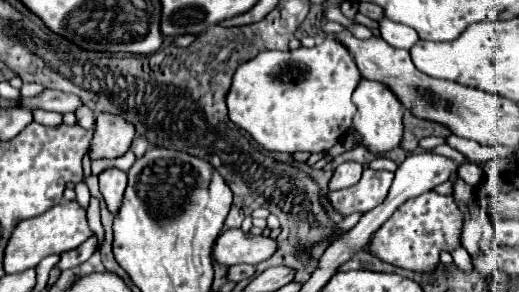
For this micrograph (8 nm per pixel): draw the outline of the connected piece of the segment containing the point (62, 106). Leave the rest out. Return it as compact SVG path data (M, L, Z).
M46 89L36 97L22 97L20 99L20 109L44 109L44 111L56 111L56 113L66 113L66 111L76 111L76 107L80 107L82 101L76 95L70 93L62 93L62 91L52 91Z

